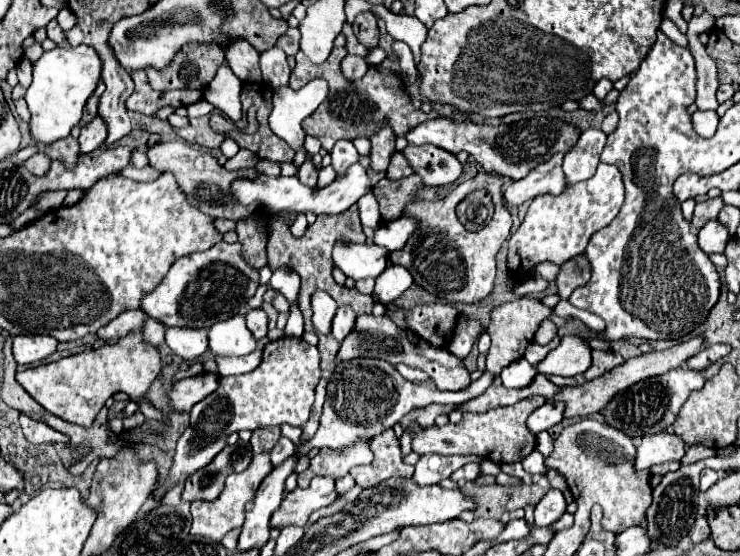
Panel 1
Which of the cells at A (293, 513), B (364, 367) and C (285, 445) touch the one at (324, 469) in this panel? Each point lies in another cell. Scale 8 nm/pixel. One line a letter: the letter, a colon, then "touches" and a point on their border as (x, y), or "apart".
A: touches (314, 477)
B: touches (345, 447)
C: apart

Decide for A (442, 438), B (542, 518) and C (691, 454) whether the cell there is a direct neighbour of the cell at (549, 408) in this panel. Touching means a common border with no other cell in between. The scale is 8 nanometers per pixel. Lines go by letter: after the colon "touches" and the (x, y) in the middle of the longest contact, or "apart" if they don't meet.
A: touches (528, 418)
B: apart
C: apart

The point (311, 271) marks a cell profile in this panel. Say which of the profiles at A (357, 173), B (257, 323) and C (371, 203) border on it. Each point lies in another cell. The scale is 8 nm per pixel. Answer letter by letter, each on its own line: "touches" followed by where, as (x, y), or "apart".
A: touches (337, 213)
B: apart
C: touches (359, 214)

